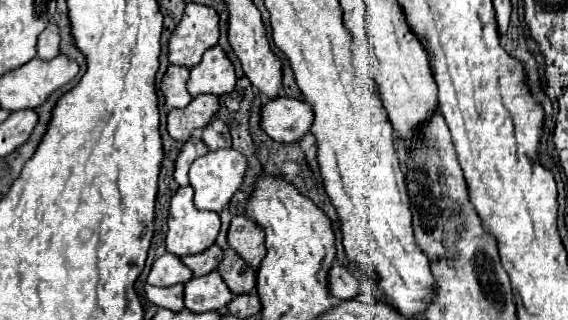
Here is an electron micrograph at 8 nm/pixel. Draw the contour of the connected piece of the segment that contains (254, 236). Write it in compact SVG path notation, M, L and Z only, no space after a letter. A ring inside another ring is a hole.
M238 215L232 219L230 231L228 231L228 243L254 269L258 269L260 261L266 255L264 231L246 215Z

